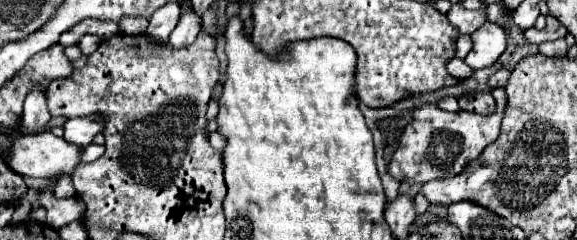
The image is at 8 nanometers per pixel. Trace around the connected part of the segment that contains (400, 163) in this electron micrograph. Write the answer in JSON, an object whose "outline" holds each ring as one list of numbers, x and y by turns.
{"outline":[[502,88,494,90,496,98,496,112,484,116,476,112,446,112,436,104,422,104,414,108,414,122,410,122,398,138,398,148,392,154,386,170,398,182,416,182,426,184,430,180,444,180,450,176,458,176,462,168,476,160,480,152,492,144,500,134,500,124,506,108,506,94]]}

